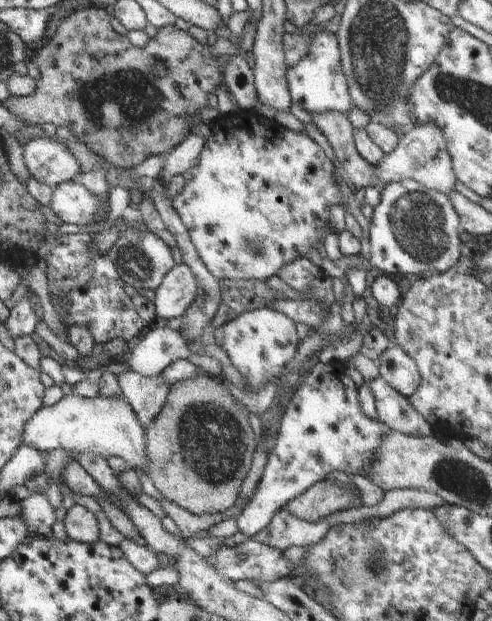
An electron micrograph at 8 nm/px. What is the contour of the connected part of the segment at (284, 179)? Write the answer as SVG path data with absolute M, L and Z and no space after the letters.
M233 112L229 115L218 115L217 118L209 124L211 134L210 137L205 140L204 149L200 152L200 163L198 165L198 174L194 176L188 176L184 184L184 188L180 194L171 199L173 207L180 215L184 226L188 229L191 241L194 243L202 262L206 265L206 268L217 279L230 279L230 280L268 280L270 276L274 276L282 267L285 267L288 263L292 263L298 257L308 256L308 252L312 248L320 248L324 246L324 238L326 238L326 223L318 217L318 212L324 212L328 214L328 208L330 206L342 205L342 193L338 188L338 182L334 178L335 167L332 166L330 160L326 158L324 150L310 139L306 134L300 134L300 132L293 132L279 126L275 120L264 119L260 124L256 122L254 116L247 113Z

